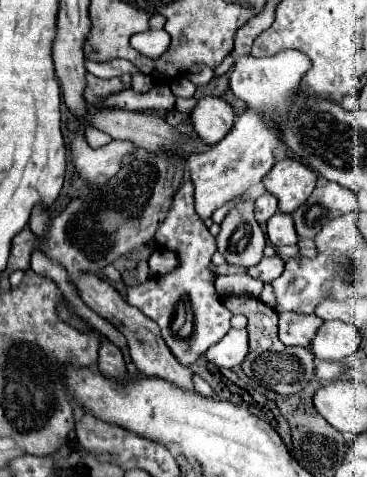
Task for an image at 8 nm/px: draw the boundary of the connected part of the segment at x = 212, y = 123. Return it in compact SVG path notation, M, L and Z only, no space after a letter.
M203 97L191 113L191 123L195 135L211 147L219 143L227 131L231 131L235 123L235 109L221 97Z

